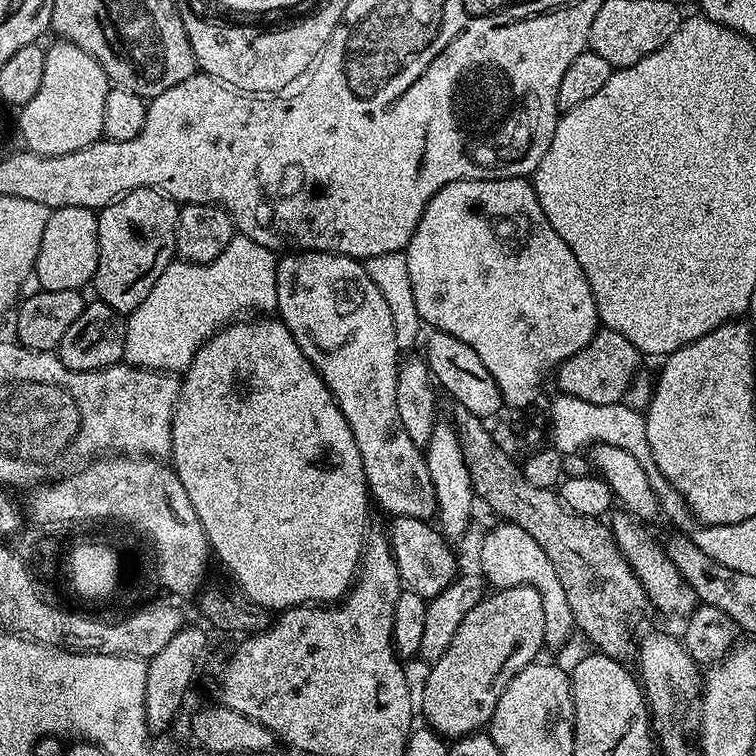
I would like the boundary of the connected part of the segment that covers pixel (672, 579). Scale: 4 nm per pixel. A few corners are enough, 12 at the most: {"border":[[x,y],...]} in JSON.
{"border":[[630,512],[608,525],[649,603],[686,618],[698,605],[665,547]]}

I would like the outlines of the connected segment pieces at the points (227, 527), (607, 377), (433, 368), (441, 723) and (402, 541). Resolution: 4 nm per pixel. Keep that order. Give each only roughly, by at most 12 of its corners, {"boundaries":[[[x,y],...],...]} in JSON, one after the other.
{"boundaries":[[[279,318],[182,376],[170,464],[269,610],[364,554],[354,434]],[[601,327],[554,381],[581,405],[611,408],[642,354]],[[433,331],[422,356],[435,383],[481,418],[505,407],[482,358]],[[485,595],[418,704],[441,737],[479,733],[545,647],[542,596]],[[397,516],[401,585],[426,602],[458,575],[453,545],[427,520]]]}

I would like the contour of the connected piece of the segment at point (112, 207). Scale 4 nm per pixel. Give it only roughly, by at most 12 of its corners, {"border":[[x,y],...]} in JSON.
{"border":[[139,188],[99,209],[99,303],[127,314],[176,250],[180,208]]}

